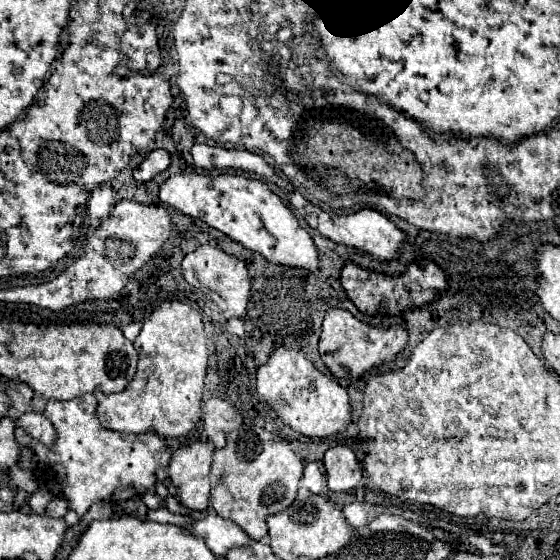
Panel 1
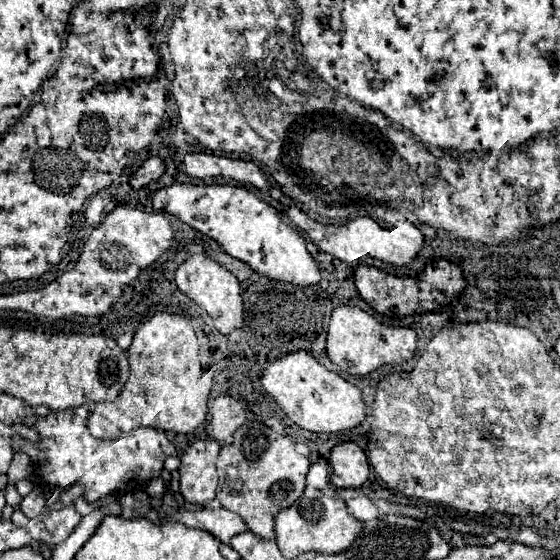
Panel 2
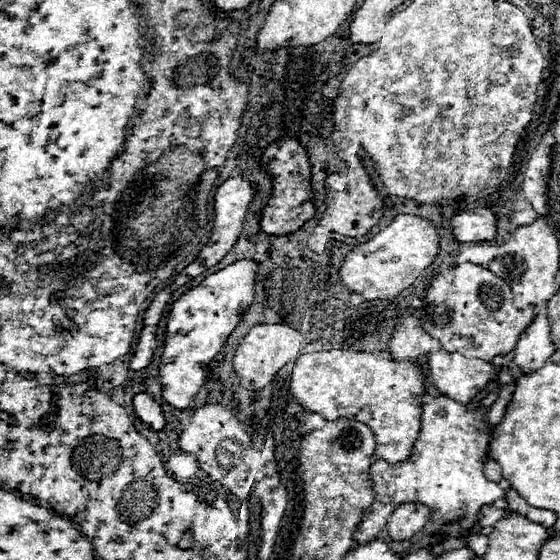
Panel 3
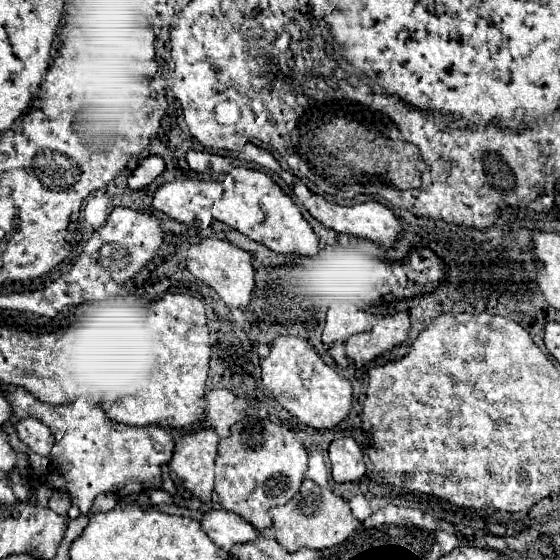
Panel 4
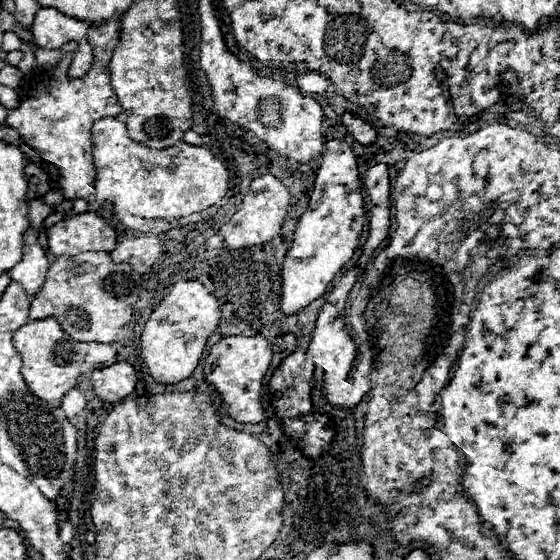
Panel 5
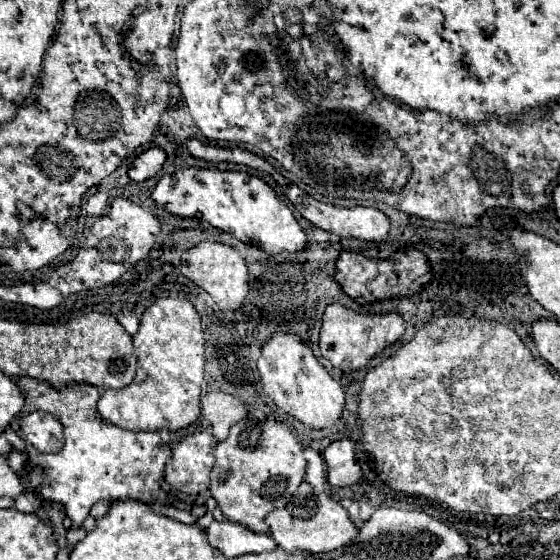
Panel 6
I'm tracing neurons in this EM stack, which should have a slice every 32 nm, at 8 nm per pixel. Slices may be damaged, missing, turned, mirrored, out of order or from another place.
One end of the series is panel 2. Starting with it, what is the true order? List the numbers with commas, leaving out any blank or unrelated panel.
2, 5, 1, 4, 3, 6

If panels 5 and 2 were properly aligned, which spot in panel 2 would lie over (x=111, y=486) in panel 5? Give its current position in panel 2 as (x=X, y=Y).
(x=452, y=486)

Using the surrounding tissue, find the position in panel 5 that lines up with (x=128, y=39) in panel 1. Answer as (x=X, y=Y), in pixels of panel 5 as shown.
(x=479, y=80)

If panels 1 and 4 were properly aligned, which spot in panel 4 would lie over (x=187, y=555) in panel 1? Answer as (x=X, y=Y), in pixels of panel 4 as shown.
(x=191, y=548)

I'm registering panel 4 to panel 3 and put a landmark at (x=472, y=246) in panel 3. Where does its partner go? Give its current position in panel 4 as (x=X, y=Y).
(x=325, y=459)

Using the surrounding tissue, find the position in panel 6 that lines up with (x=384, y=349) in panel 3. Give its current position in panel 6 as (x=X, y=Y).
(x=209, y=389)

